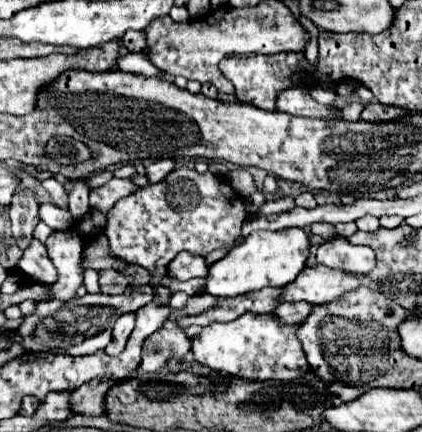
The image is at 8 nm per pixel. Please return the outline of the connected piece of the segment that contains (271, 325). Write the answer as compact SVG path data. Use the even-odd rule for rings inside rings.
M245 313L229 323L211 323L193 339L193 355L201 365L217 371L237 375L247 381L291 381L311 371L301 341L297 337L299 325L285 325L273 313L255 315ZM213 349L213 351L209 351Z

